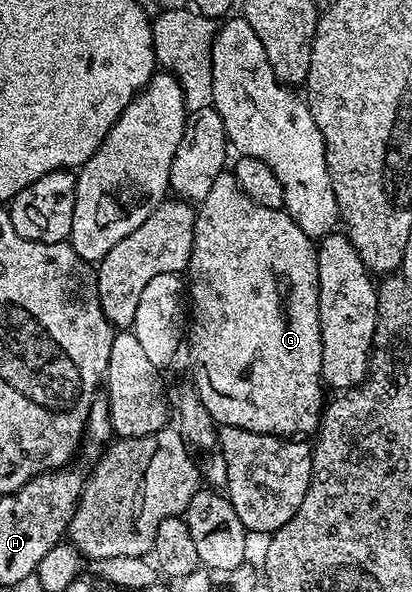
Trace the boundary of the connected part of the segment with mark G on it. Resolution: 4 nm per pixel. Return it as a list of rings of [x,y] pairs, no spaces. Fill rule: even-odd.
[[[224,172],[224,173],[222,173],[222,174],[219,174],[219,175],[218,175],[218,176],[217,176],[217,180],[213,180],[213,188],[209,188],[209,196],[205,196],[205,200],[204,200],[204,201],[203,201],[203,202],[201,202],[201,203],[198,203],[198,206],[197,206],[197,209],[196,209],[196,212],[195,212],[195,235],[194,235],[194,236],[193,236],[193,248],[192,248],[192,249],[191,249],[191,259],[190,259],[190,260],[189,260],[189,264],[188,264],[188,265],[187,265],[187,268],[186,268],[186,271],[185,271],[185,281],[186,281],[186,284],[187,284],[187,286],[188,286],[188,287],[189,287],[189,329],[188,329],[188,330],[187,330],[187,331],[186,331],[186,334],[185,334],[185,342],[186,342],[186,345],[187,345],[187,346],[189,346],[189,345],[191,345],[191,374],[192,374],[192,376],[193,376],[193,377],[195,377],[195,379],[193,379],[193,385],[194,385],[194,387],[195,387],[195,390],[196,390],[196,391],[197,391],[197,392],[198,392],[198,394],[199,394],[199,399],[200,399],[200,400],[201,400],[201,404],[205,404],[205,408],[209,408],[209,416],[213,416],[213,420],[214,420],[214,421],[215,421],[215,423],[216,423],[216,424],[218,424],[218,425],[219,425],[219,426],[232,426],[232,427],[233,427],[233,428],[245,428],[245,429],[246,429],[246,430],[248,430],[248,431],[249,431],[249,432],[261,432],[261,433],[262,433],[262,434],[276,434],[276,436],[277,436],[277,437],[278,437],[278,438],[290,438],[290,439],[292,439],[292,440],[295,440],[295,439],[298,439],[298,438],[299,438],[299,437],[300,437],[300,436],[307,436],[307,435],[303,435],[303,434],[311,434],[311,435],[314,435],[314,434],[315,434],[315,433],[316,433],[316,431],[318,431],[318,429],[319,429],[319,425],[320,425],[320,423],[321,423],[321,419],[322,419],[322,417],[323,417],[323,411],[324,411],[324,409],[325,409],[325,397],[324,397],[324,398],[323,398],[323,390],[324,390],[324,391],[325,391],[325,383],[324,383],[324,380],[323,380],[323,361],[322,361],[322,360],[321,360],[321,328],[320,328],[320,327],[319,327],[319,265],[318,265],[318,264],[317,264],[317,256],[318,256],[318,255],[319,255],[319,251],[318,251],[318,249],[317,249],[317,246],[316,246],[316,243],[315,243],[315,242],[314,242],[314,241],[313,241],[313,240],[312,240],[312,239],[311,239],[311,237],[310,237],[310,236],[309,236],[309,235],[307,235],[307,234],[306,234],[306,233],[305,233],[305,232],[301,232],[301,228],[297,228],[297,224],[296,224],[296,223],[295,223],[295,222],[294,222],[294,221],[293,221],[293,220],[292,220],[292,219],[291,219],[291,217],[290,217],[290,216],[289,216],[289,215],[287,215],[287,211],[286,211],[286,210],[284,210],[284,209],[282,209],[282,210],[274,210],[274,209],[273,209],[273,208],[265,208],[265,204],[257,204],[257,200],[249,200],[249,196],[245,196],[245,192],[244,192],[244,191],[243,191],[243,189],[242,189],[242,188],[241,188],[241,187],[239,187],[239,185],[238,185],[238,184],[237,184],[237,180],[236,180],[236,179],[235,179],[235,176],[234,176],[234,173],[231,173],[231,172]]]

